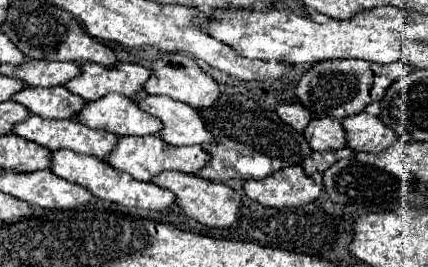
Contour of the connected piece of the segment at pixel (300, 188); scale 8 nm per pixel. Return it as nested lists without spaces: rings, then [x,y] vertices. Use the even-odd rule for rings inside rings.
[[[286,166],[268,178],[244,182],[244,194],[270,208],[310,204],[322,194],[322,190],[322,174],[308,176],[300,166]]]

